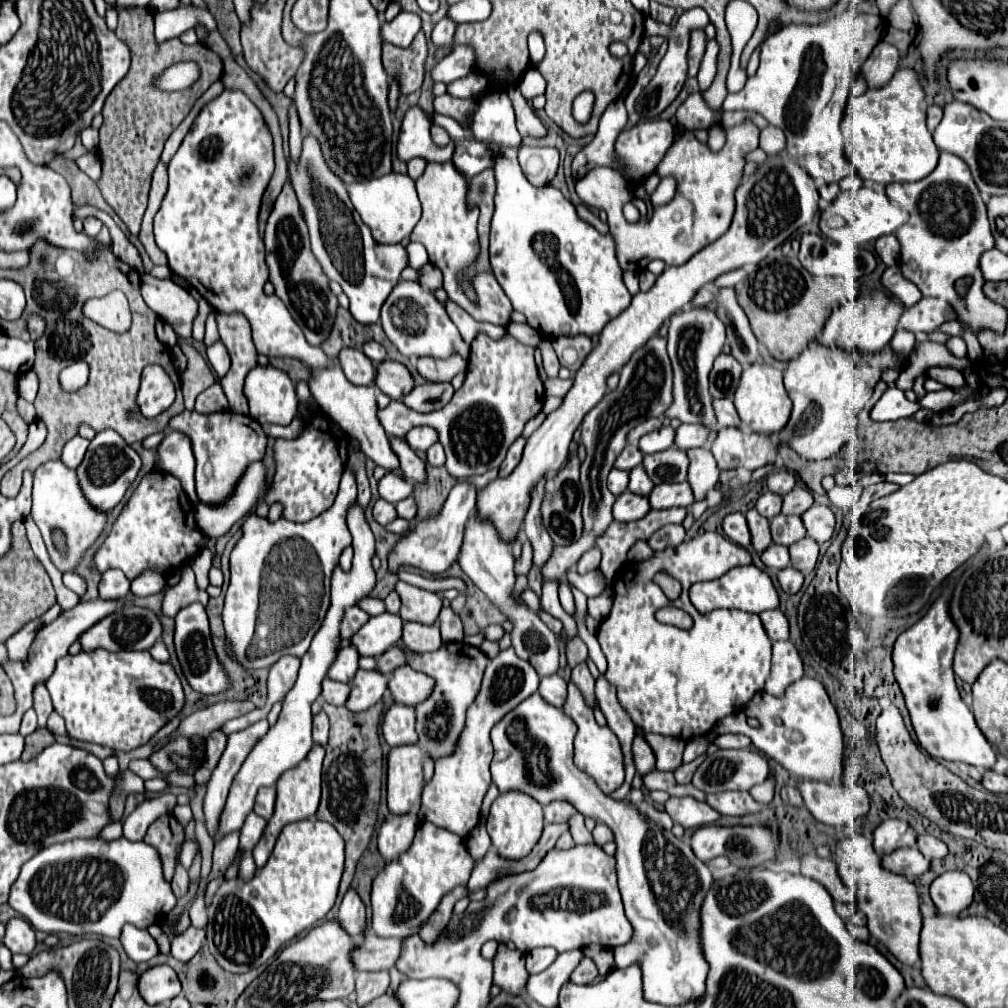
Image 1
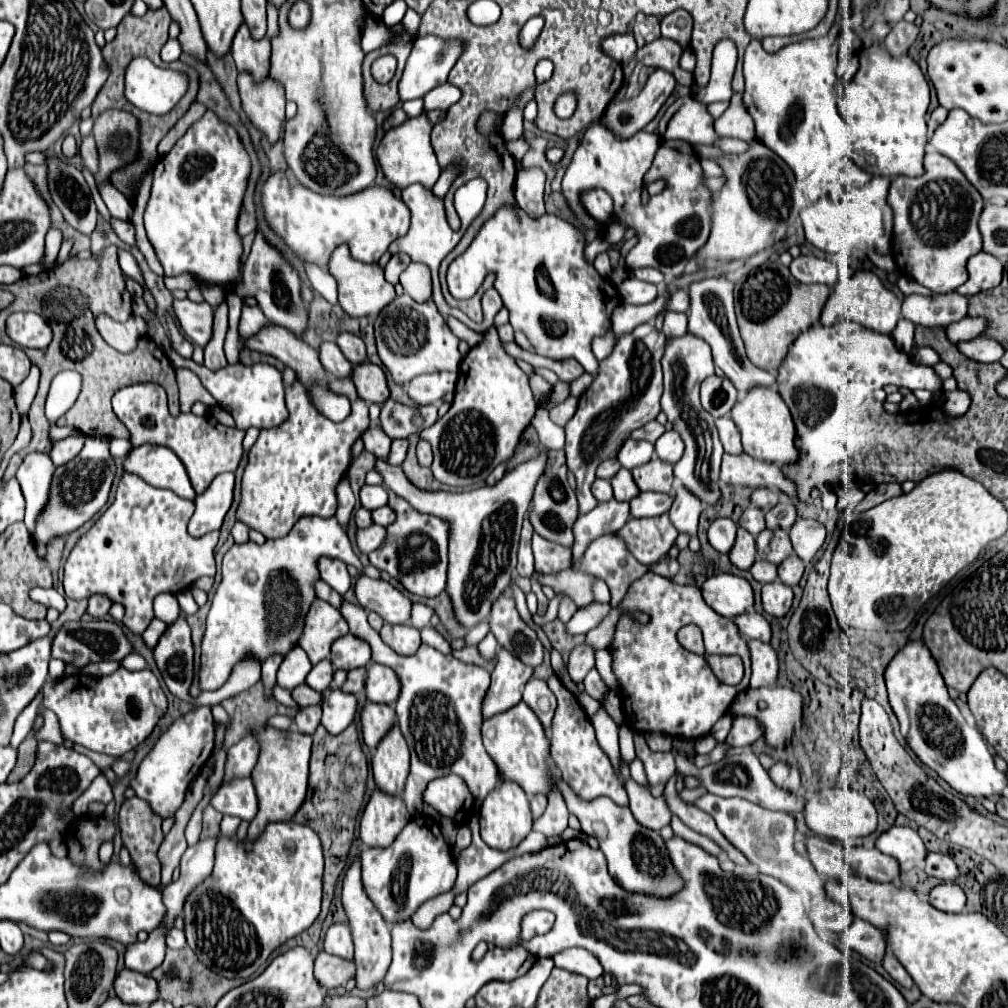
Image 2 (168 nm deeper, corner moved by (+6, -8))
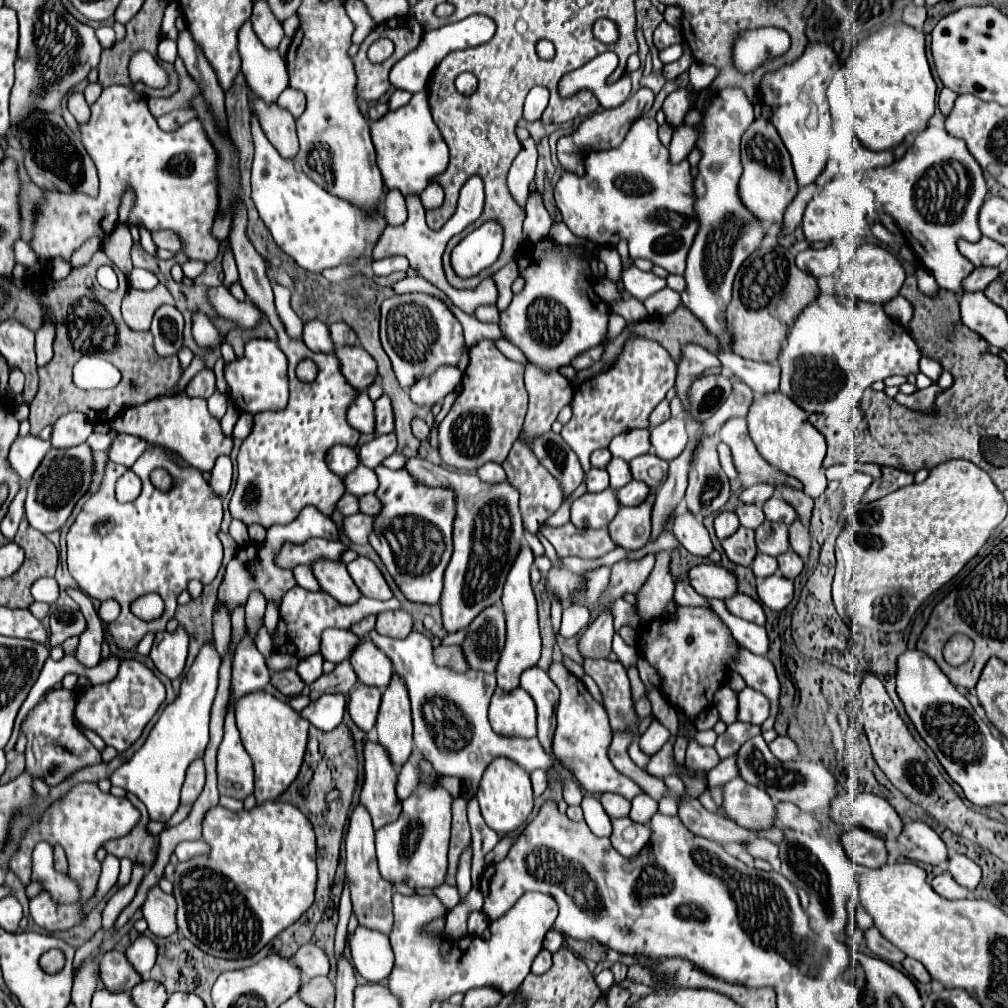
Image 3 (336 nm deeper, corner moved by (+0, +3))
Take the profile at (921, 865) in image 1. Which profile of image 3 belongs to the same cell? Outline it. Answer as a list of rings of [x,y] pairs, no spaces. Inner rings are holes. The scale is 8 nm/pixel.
[[[850,828],[842,834],[842,846],[852,862],[868,868],[882,868],[888,858],[886,844],[880,836],[864,828]]]

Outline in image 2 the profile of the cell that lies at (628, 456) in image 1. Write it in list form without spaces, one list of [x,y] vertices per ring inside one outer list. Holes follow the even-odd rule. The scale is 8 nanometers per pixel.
[[[606,459],[596,469],[596,477],[600,477],[600,479],[612,479],[612,475],[616,475],[618,469],[620,469],[620,463],[616,459]]]

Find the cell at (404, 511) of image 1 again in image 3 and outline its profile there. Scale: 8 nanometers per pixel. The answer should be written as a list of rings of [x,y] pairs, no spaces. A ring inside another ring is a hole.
[[[374,494],[362,496],[360,498],[360,504],[362,504],[362,512],[364,514],[370,514],[370,516],[378,516],[378,512],[382,510],[382,502]]]

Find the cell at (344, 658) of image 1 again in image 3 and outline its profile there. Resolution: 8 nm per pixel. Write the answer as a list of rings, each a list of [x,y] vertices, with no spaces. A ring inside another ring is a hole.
[[[316,654],[316,656],[308,656],[304,660],[300,660],[296,672],[300,674],[300,678],[306,682],[306,684],[312,684],[314,680],[318,680],[322,676],[322,664],[324,664],[324,658],[322,654]]]

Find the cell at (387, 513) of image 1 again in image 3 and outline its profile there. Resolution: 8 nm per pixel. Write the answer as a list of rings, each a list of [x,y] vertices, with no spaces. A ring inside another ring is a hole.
[[[346,494],[346,496],[342,496],[342,500],[338,502],[338,510],[340,510],[344,516],[358,514],[358,512],[360,512],[358,496],[354,496],[354,494]]]

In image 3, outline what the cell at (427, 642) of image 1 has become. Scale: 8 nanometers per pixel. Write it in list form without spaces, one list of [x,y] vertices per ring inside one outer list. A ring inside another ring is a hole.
[[[396,610],[396,612],[382,612],[378,614],[376,630],[390,638],[406,638],[412,632],[414,620],[408,612]]]

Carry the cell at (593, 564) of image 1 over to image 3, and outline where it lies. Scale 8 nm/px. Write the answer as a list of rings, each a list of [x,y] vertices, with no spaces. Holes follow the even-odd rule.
[[[654,498],[642,502],[640,506],[626,508],[622,506],[618,516],[608,524],[610,538],[616,546],[632,552],[646,546],[650,538],[650,510],[652,510]]]

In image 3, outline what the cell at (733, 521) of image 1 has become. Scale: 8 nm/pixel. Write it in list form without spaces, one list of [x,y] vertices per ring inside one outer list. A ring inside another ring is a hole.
[[[720,512],[714,520],[714,530],[716,530],[716,536],[720,540],[732,536],[738,528],[740,528],[740,522],[738,522],[736,512]]]

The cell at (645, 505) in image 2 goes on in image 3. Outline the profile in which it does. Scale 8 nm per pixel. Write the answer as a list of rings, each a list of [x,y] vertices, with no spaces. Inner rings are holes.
[[[632,480],[630,484],[618,490],[618,500],[622,506],[636,506],[636,504],[642,504],[650,494],[654,494],[654,490],[648,484]]]

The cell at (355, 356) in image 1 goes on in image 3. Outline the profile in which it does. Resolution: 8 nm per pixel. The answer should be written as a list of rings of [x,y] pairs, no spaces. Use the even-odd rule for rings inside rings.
[[[312,320],[304,324],[304,344],[312,350],[312,352],[324,352],[324,354],[334,354],[336,346],[330,338],[330,330],[324,322]]]

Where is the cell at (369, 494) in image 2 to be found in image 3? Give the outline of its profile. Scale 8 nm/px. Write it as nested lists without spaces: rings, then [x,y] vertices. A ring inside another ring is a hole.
[[[360,464],[354,472],[350,472],[350,476],[346,476],[344,484],[346,484],[346,492],[354,496],[366,496],[378,490],[378,476],[374,470]]]

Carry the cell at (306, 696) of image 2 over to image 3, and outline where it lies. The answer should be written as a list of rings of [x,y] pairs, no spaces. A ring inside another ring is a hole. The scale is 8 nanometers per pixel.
[[[284,670],[284,672],[274,672],[270,680],[282,694],[286,696],[298,696],[306,688],[304,680],[298,676],[296,670]]]

